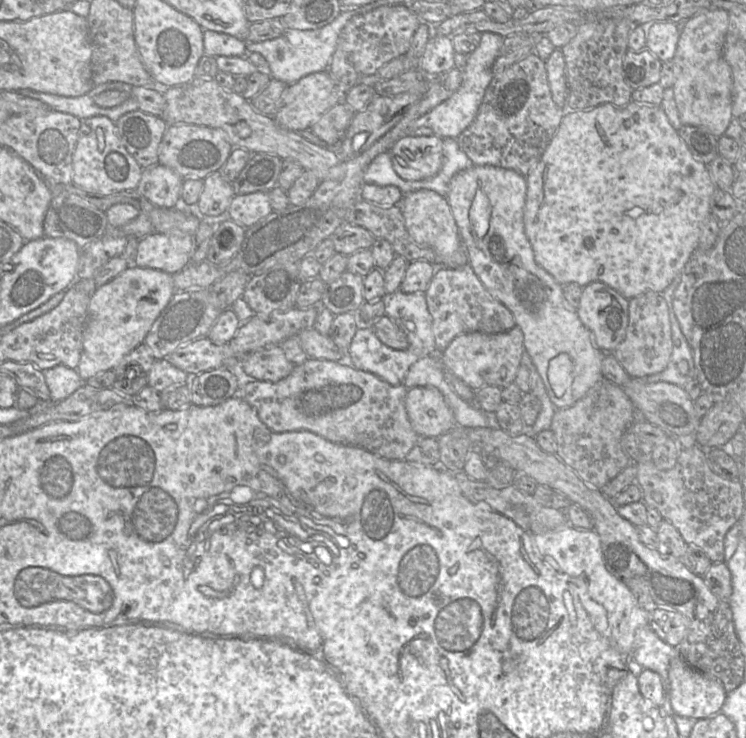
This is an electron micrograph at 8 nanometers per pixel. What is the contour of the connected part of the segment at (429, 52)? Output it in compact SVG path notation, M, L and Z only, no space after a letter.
M432 34L420 59L419 69L438 74L455 67L455 50L451 37Z

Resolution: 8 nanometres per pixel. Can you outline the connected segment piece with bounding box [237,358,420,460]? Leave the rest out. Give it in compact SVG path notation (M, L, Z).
M308 358L277 382L244 380L237 395L255 408L260 420L275 432L307 430L334 443L360 447L391 460L403 460L420 438L406 412L407 391L403 383L391 385L373 373L354 368L347 361Z

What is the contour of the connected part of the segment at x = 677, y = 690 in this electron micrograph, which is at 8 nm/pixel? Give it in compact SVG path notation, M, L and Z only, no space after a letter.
M675 657L670 661L666 693L669 710L672 713L696 721L720 713L727 694L720 681L696 671L681 657Z

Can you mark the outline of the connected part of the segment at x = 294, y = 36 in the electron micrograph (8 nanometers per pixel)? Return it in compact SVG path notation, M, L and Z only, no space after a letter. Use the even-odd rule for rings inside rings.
M342 8L339 16L333 22L322 28L313 30L287 29L280 37L272 40L257 43L246 42L246 50L248 53L259 53L267 60L269 64L269 75L272 79L290 85L309 74L328 70L330 60L338 46L340 34L346 23L355 15L361 14L356 14L354 11L346 11Z

